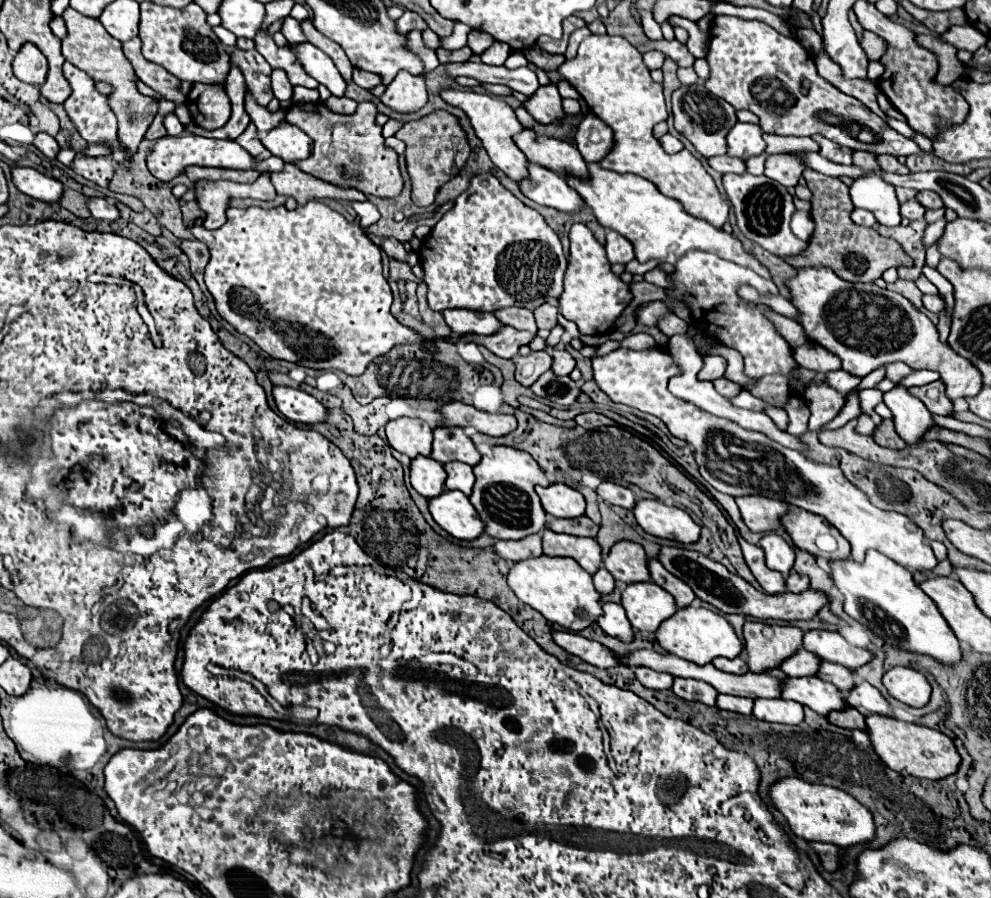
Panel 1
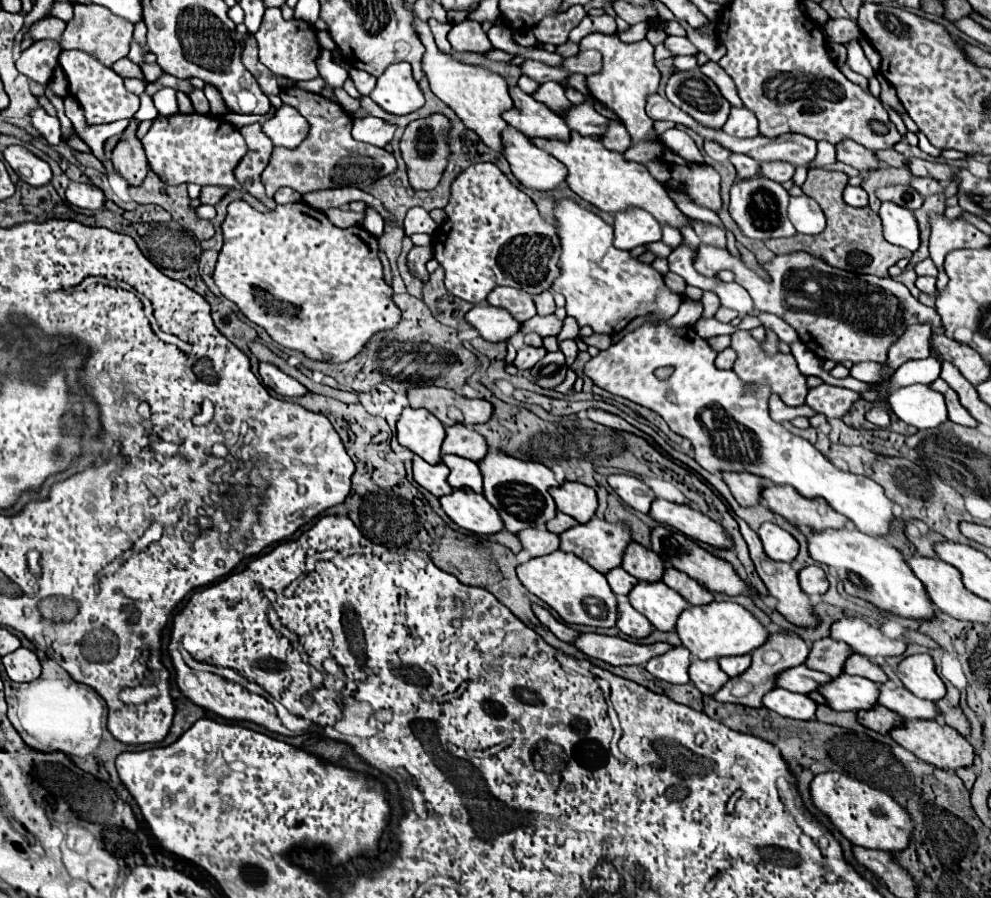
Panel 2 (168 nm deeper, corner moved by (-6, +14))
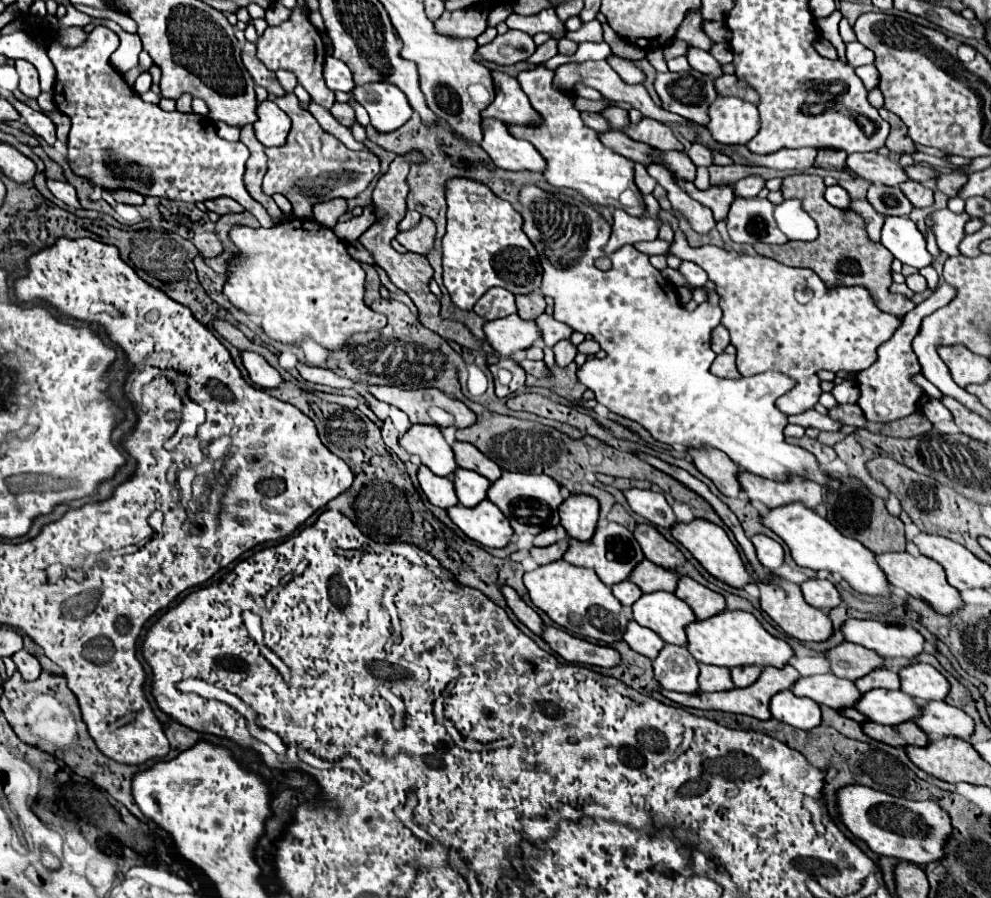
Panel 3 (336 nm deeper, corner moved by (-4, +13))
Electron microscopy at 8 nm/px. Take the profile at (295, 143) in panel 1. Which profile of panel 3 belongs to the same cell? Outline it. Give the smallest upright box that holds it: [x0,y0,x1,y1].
[254,101,290,147]

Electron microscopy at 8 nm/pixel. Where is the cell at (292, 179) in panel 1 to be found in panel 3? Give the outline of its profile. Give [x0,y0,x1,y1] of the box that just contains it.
[314,199,346,229]

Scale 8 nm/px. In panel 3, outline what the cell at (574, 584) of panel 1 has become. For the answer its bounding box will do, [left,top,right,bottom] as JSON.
[524,559,630,645]

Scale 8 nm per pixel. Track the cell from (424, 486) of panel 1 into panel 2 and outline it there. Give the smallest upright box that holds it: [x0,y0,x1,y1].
[414,456,452,498]

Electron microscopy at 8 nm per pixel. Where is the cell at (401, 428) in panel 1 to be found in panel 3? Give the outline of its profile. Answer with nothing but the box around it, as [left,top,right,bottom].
[400,425,458,477]

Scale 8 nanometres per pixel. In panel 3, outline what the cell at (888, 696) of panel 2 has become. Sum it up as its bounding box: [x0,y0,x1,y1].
[914,701,974,739]

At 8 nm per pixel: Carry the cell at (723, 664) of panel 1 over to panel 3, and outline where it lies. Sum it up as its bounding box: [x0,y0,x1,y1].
[730,667,762,687]

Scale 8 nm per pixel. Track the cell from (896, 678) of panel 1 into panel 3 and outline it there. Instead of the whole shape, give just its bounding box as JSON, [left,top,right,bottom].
[898,663,950,701]

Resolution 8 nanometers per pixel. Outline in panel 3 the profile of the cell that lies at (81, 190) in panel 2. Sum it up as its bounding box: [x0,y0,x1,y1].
[46,179,80,209]

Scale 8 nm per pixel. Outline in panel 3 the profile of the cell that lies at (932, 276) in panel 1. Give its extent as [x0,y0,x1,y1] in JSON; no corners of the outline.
[932,209,970,256]

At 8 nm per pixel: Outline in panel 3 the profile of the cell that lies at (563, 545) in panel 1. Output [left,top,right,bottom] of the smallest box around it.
[564,523,644,585]

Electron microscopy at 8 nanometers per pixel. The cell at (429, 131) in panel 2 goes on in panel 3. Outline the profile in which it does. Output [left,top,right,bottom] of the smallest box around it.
[358,153,494,355]

